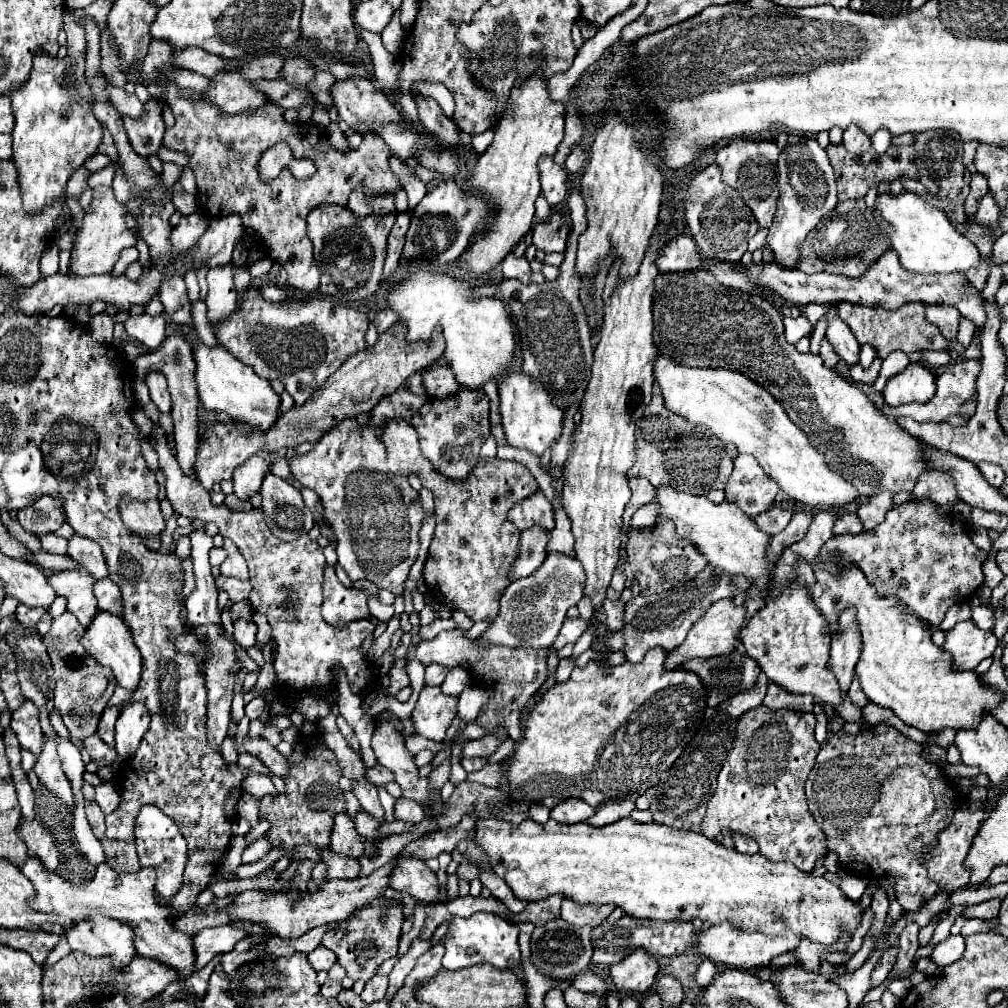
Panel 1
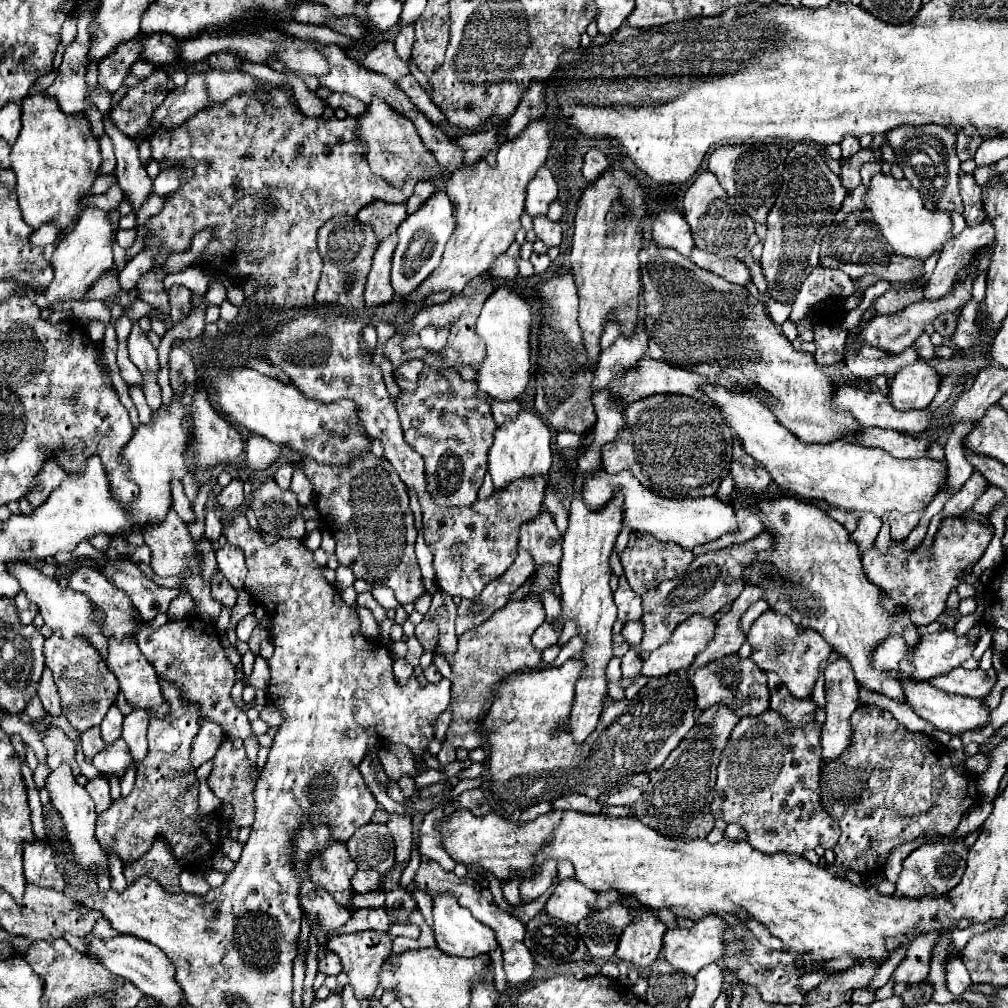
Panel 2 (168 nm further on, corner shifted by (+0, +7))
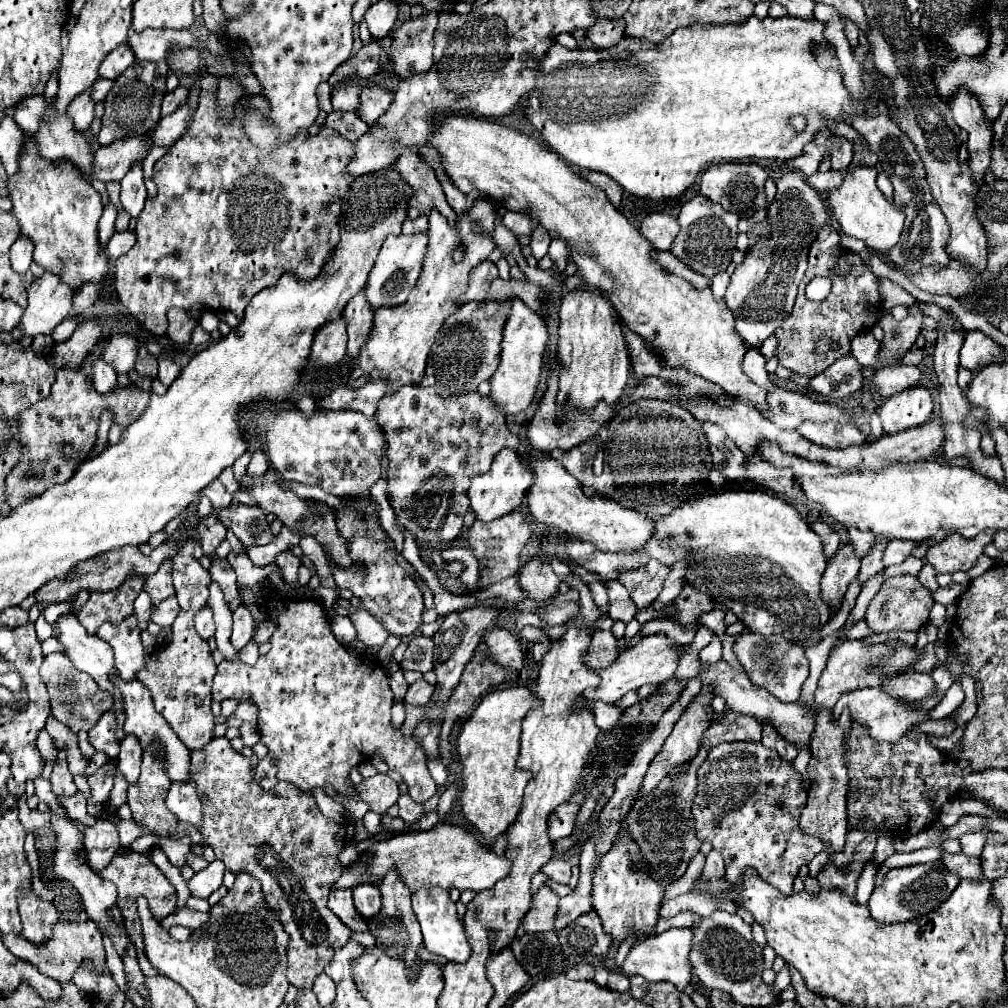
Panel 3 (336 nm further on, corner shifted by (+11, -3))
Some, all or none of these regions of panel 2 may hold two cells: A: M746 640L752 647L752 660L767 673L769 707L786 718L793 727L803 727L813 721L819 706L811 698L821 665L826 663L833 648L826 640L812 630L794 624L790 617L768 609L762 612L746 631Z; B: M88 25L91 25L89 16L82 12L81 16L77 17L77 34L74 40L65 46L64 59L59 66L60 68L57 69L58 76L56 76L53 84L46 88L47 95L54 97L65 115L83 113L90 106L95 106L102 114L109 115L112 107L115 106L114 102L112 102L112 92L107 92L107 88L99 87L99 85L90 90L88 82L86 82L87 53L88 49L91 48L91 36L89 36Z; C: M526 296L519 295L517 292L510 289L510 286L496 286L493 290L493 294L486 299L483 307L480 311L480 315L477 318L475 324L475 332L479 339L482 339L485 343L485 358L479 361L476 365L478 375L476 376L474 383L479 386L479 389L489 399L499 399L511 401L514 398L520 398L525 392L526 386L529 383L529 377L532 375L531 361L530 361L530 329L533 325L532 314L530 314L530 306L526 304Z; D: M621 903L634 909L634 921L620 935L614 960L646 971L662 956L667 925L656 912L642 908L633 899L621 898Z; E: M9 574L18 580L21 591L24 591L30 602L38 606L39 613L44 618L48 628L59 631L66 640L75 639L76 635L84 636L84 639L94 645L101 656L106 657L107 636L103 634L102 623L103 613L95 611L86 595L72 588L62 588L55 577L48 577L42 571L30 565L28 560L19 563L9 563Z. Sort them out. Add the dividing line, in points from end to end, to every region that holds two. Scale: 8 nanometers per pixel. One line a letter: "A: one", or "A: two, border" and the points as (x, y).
A: two, border (766, 672), (772, 671), (795, 697), (810, 697)
B: one
C: one
D: one
E: one

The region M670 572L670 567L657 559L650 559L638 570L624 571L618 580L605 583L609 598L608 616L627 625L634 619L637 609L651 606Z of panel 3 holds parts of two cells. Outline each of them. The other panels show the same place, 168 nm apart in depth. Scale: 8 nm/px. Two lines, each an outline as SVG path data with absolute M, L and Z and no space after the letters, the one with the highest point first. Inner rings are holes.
M650 559L649 563L638 570L627 570L620 574L619 582L627 588L631 601L638 609L651 606L663 589L663 581L671 572L657 559Z
M619 579L608 581L605 587L609 598L608 616L627 625L634 619L638 609L637 605L631 601L627 588L620 584Z

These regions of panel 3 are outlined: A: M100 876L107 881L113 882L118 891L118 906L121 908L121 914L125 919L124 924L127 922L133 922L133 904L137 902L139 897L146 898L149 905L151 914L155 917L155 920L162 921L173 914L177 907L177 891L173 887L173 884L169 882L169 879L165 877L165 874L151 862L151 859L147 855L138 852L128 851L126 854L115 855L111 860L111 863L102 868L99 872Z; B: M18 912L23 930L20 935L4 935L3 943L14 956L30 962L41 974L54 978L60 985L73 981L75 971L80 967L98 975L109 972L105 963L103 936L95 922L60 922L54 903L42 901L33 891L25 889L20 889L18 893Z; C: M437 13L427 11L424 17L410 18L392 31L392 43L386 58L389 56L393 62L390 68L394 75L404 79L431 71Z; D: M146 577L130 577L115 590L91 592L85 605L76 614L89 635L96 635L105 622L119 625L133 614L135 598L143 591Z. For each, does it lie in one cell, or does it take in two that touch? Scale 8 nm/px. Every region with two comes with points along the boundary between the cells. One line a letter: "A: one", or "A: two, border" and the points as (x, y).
A: one
B: two, border (60, 922), (52, 929), (53, 933), (50, 938), (38, 945), (19, 935)
C: one
D: one

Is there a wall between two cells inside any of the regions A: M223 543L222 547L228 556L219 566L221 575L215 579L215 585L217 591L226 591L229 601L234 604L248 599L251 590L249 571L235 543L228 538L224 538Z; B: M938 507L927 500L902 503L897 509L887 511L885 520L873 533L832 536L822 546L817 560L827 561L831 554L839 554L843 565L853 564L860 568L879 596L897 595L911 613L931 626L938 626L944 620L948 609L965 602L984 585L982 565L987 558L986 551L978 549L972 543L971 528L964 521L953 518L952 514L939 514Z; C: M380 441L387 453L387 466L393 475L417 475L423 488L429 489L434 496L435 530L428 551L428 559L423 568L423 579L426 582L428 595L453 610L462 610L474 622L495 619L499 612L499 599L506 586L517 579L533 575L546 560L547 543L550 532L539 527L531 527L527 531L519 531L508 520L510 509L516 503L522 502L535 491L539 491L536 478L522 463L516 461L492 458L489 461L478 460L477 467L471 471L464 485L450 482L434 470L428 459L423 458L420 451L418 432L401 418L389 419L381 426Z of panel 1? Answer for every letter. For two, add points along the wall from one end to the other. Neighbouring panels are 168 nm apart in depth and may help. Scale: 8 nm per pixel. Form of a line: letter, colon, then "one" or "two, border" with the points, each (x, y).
A: two, border (221, 575), (235, 577), (248, 580)
B: one
C: two, border (521, 532), (514, 560), (507, 573), (510, 582)

